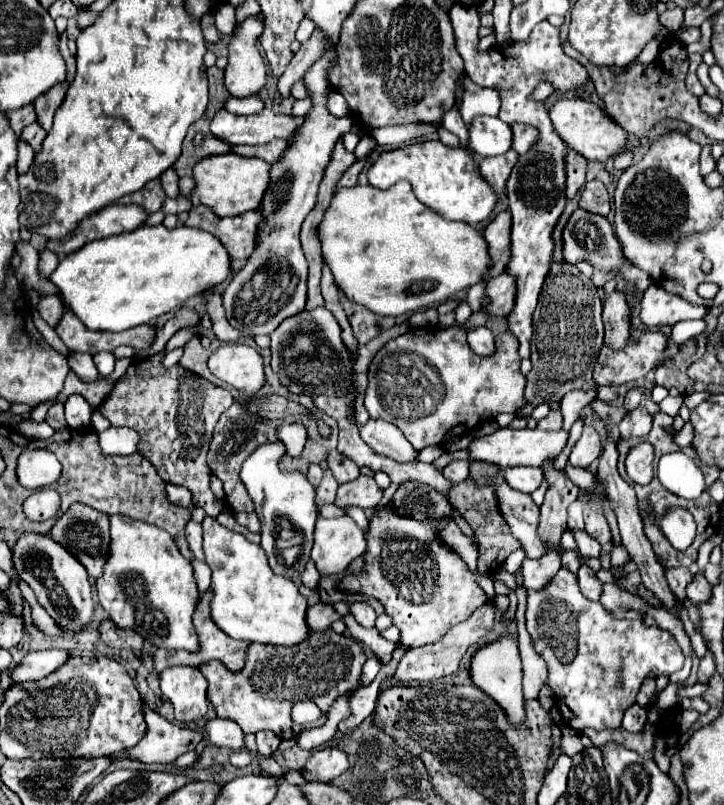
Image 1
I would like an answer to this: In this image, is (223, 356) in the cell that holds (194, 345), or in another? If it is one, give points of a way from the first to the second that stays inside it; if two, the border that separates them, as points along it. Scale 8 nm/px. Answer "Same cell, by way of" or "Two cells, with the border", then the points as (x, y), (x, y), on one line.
Two cells, with the border (212, 353), (207, 362), (208, 369), (210, 369), (212, 375), (220, 379), (225, 384), (225, 386)

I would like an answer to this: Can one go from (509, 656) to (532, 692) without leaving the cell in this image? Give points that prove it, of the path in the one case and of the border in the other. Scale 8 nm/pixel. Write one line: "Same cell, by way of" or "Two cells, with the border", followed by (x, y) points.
Two cells, with the border (518, 636), (523, 668), (522, 686), (526, 700)

